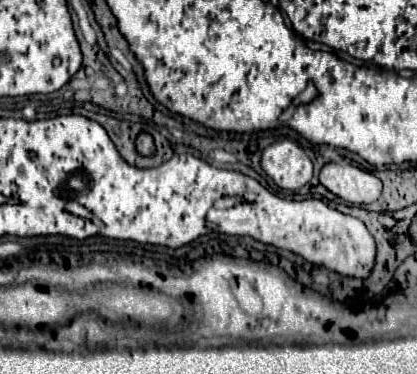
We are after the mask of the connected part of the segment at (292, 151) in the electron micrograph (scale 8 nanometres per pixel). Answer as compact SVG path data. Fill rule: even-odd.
M291 140L267 146L261 154L261 168L283 190L299 190L313 178L313 162Z

